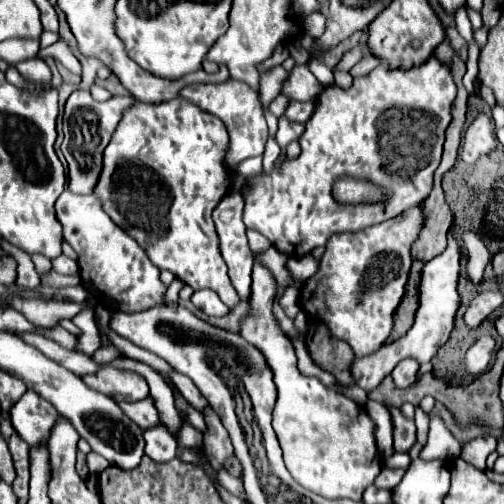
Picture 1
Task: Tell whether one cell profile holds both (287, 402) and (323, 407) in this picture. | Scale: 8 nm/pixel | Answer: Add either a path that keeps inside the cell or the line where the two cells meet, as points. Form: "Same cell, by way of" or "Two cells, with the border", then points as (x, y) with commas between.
Same cell, by way of (305, 407)

